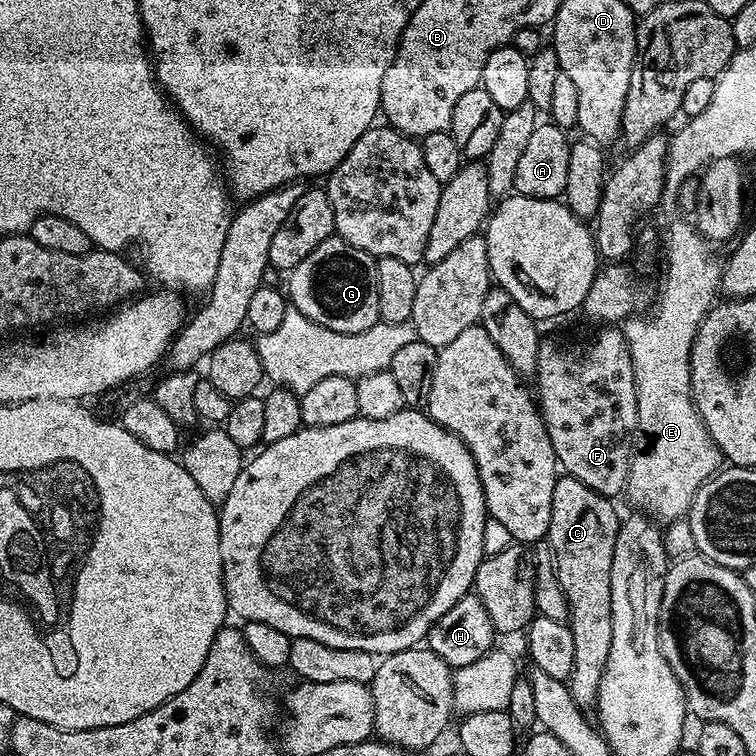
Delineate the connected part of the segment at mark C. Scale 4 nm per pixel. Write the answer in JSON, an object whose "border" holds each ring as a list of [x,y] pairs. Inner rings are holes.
{"border":[[[564,474],[554,486],[554,498],[550,506],[550,530],[547,534],[548,545],[556,555],[558,582],[566,594],[568,603],[568,629],[574,634],[574,670],[566,682],[570,694],[578,707],[591,709],[598,698],[602,674],[606,670],[606,658],[610,658],[610,638],[614,635],[614,622],[610,610],[610,565],[614,562],[614,542],[622,516],[616,513],[611,499],[586,487],[578,478]]]}

